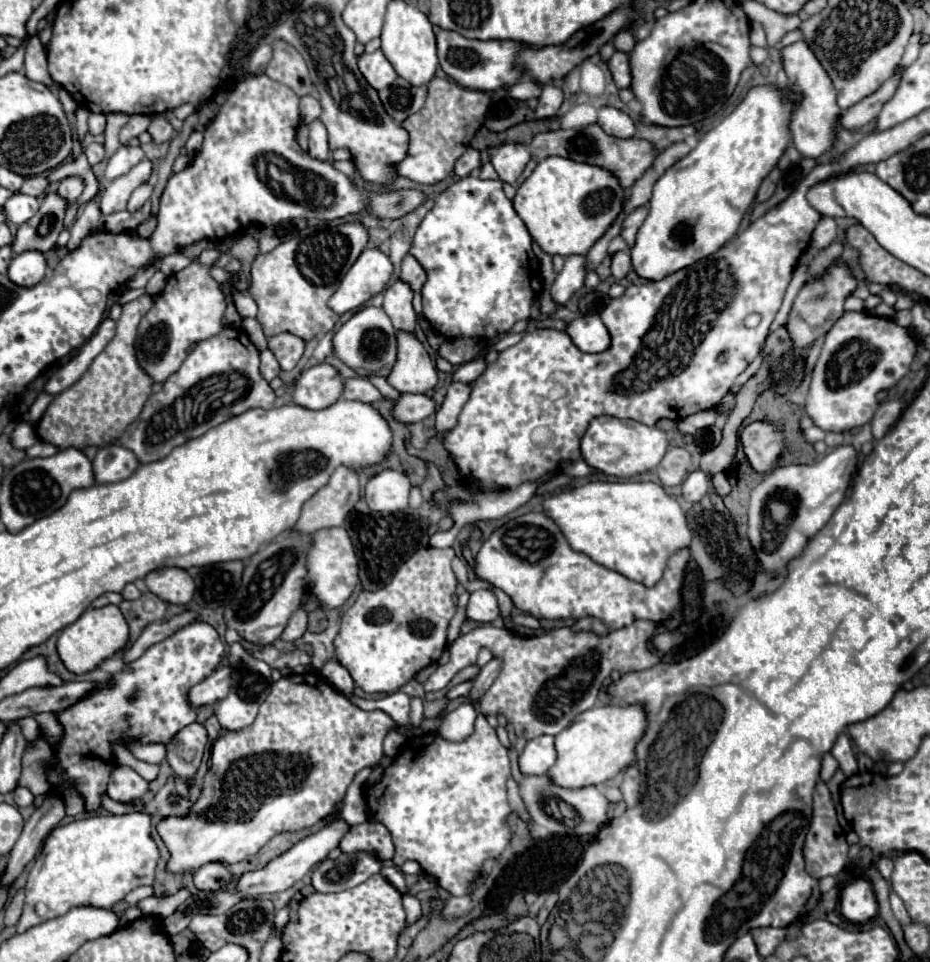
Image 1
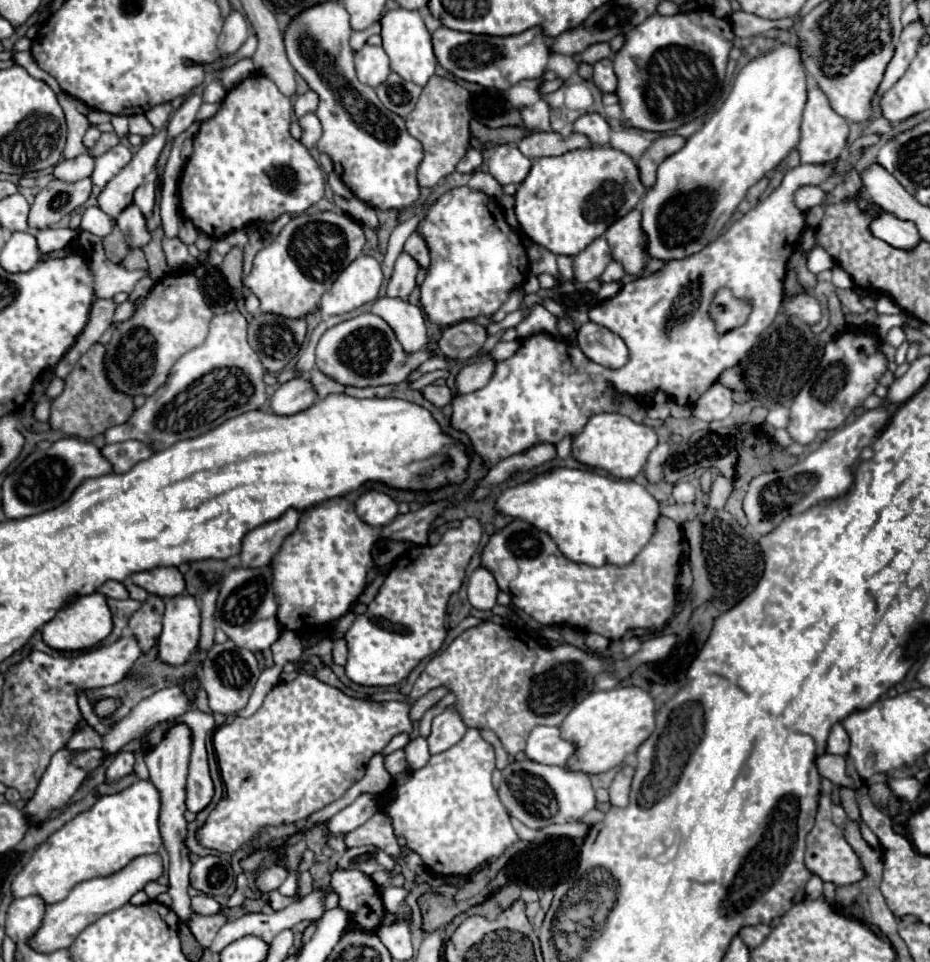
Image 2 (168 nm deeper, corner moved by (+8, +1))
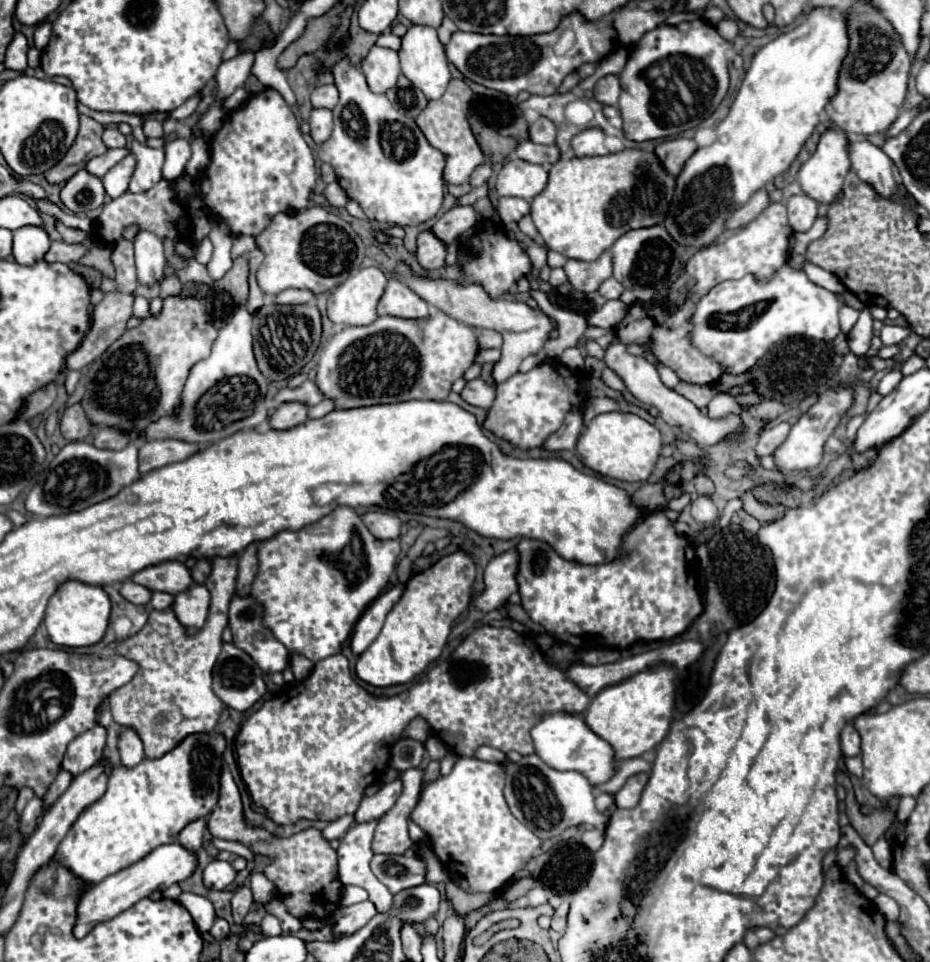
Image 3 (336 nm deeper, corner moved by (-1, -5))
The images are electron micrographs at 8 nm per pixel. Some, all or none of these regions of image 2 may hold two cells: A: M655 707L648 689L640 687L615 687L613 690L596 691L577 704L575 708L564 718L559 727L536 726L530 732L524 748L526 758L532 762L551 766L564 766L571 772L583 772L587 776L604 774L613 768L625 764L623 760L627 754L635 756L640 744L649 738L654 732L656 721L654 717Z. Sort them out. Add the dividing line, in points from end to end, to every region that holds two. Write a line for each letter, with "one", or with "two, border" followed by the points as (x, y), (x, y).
A: two, border (558, 727), (559, 736), (568, 741), (573, 747), (572, 754), (564, 765)

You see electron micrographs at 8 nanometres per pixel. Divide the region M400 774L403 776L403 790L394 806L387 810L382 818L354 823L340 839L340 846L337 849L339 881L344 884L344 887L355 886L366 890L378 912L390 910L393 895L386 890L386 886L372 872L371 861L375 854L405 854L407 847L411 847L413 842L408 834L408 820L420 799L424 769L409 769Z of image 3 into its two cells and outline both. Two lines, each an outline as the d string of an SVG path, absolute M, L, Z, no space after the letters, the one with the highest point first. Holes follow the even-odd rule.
M409 769L400 774L403 776L403 790L394 806L379 818L371 842L374 855L405 854L413 843L408 834L408 820L420 799L424 769Z
M370 819L369 822L354 823L348 832L340 839L340 846L337 849L338 855L338 876L344 887L361 887L369 894L369 899L374 903L378 912L387 912L392 906L393 895L386 890L386 886L376 878L371 869L371 861L375 856L372 853L371 842L374 837L379 819Z

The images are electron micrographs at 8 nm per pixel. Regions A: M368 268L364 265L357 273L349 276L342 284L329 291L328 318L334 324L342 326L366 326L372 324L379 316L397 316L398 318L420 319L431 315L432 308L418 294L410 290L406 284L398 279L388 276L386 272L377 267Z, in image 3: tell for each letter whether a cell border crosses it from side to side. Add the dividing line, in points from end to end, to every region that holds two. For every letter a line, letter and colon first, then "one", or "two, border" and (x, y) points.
A: two, border (389, 276), (376, 304), (376, 312), (379, 315)

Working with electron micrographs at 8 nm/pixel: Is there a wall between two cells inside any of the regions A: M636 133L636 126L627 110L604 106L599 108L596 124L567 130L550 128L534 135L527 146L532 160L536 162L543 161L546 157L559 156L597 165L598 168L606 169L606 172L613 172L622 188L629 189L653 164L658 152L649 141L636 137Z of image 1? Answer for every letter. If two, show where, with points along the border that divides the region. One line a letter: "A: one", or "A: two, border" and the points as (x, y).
A: two, border (595, 124), (598, 124), (613, 136), (635, 136)

